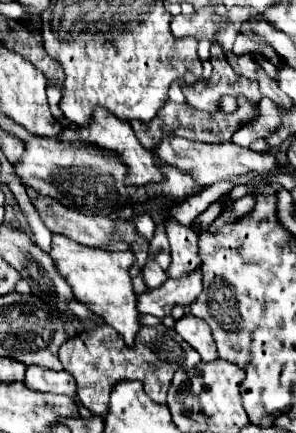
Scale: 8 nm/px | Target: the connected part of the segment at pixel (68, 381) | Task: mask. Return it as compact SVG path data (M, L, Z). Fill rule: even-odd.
M27 367L25 373L25 383L27 387L35 391L45 391L45 393L57 393L57 395L75 395L75 379L73 375L67 375L67 371L49 371L43 367Z

